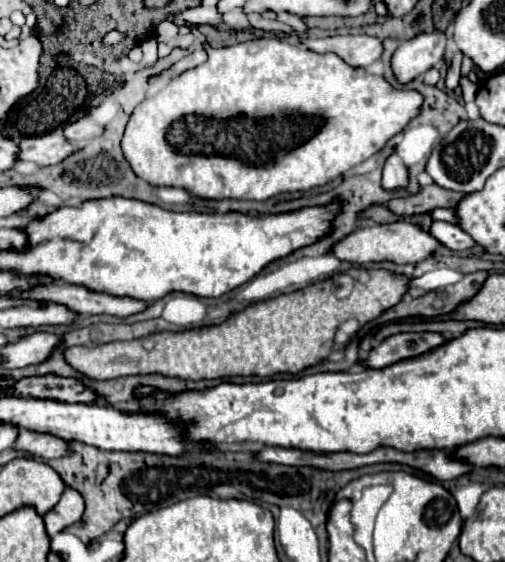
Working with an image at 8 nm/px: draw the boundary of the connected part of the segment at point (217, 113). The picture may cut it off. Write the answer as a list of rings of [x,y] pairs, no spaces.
[[[260,37],[260,39],[244,41],[244,43],[238,43],[232,47],[224,47],[224,49],[208,47],[208,61],[206,63],[180,73],[176,79],[168,81],[164,85],[164,89],[160,89],[156,95],[144,99],[134,109],[134,113],[130,115],[130,121],[126,125],[126,133],[122,139],[122,151],[124,151],[126,159],[130,161],[134,173],[138,177],[142,177],[144,181],[156,185],[156,187],[160,187],[160,185],[184,187],[194,195],[214,199],[214,201],[218,201],[218,199],[258,199],[258,201],[264,201],[264,199],[270,199],[278,193],[308,191],[312,187],[326,185],[326,183],[334,181],[336,177],[344,175],[346,171],[350,171],[352,167],[364,163],[374,153],[378,153],[386,145],[388,139],[402,133],[406,129],[406,125],[416,115],[420,115],[422,103],[424,103],[424,97],[420,91],[396,89],[382,75],[370,75],[360,67],[350,67],[348,63],[338,59],[338,55],[334,55],[334,53],[322,55],[322,53],[310,51],[302,45],[292,45],[292,43],[280,41],[276,37]]]

